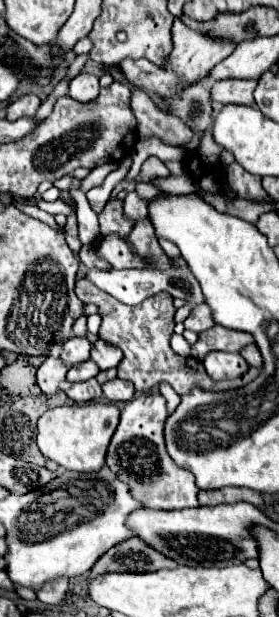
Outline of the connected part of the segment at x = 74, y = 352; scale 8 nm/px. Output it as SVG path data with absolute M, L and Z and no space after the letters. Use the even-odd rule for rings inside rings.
M72 336L62 344L62 362L66 362L66 366L74 366L80 362L86 362L90 358L90 348L92 344L86 338L78 338Z

